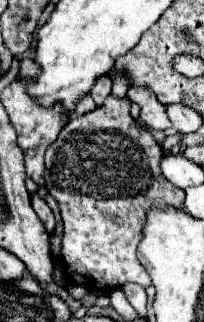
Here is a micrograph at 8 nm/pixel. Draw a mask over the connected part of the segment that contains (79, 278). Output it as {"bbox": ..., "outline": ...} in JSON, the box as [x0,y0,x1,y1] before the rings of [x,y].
{"bbox":[44,96,184,292],"outline":[[[110,96],[102,106],[96,110],[72,116],[64,130],[60,132],[58,140],[46,150],[46,172],[44,180],[50,188],[50,194],[58,202],[64,234],[62,234],[62,260],[64,260],[64,274],[70,282],[88,286],[94,292],[108,292],[124,286],[126,282],[140,284],[148,288],[150,276],[136,260],[136,246],[140,242],[140,230],[146,220],[146,210],[150,206],[174,206],[182,208],[184,190],[172,186],[160,172],[162,148],[152,138],[152,134],[140,126],[130,116],[130,100],[116,100]]]}

